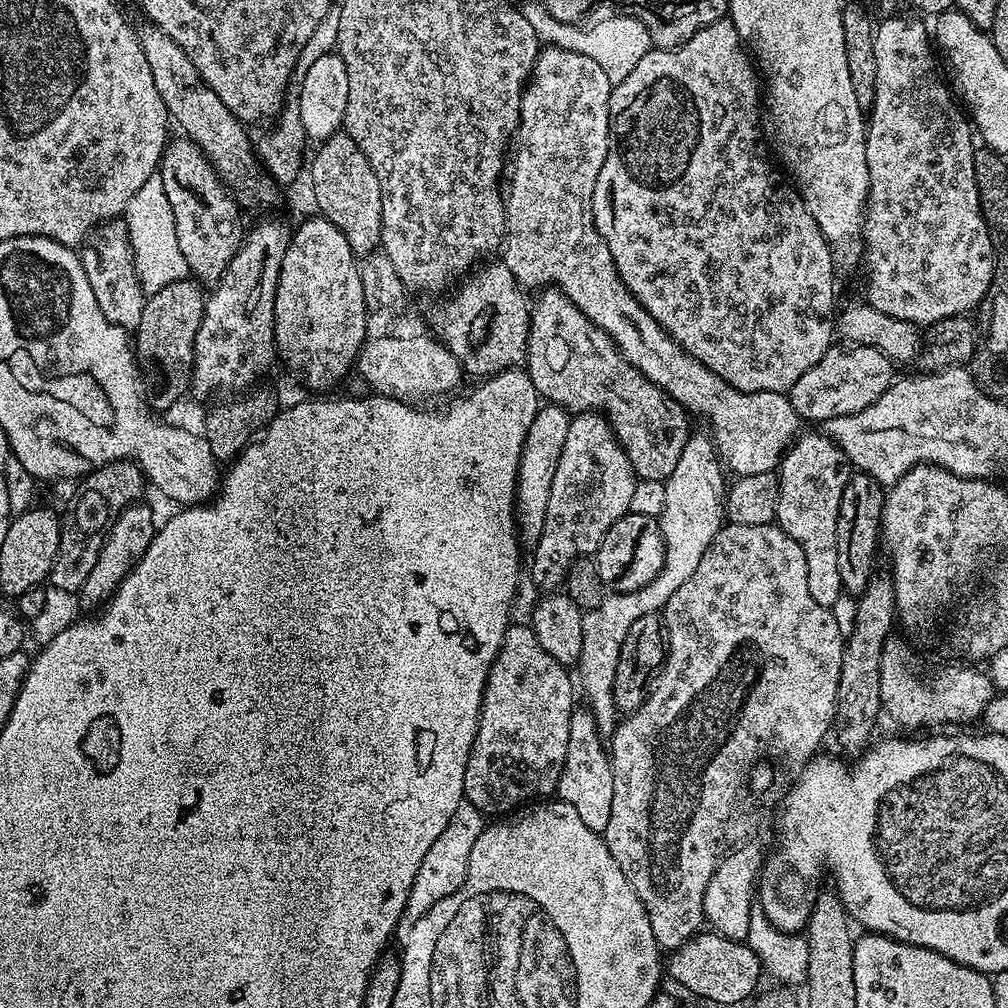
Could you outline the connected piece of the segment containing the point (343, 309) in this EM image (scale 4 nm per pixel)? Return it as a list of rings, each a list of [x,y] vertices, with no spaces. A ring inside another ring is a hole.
[[[320,214],[299,221],[300,225],[291,233],[288,249],[282,258],[280,281],[274,302],[274,322],[276,323],[276,350],[279,359],[285,360],[310,387],[313,393],[324,394],[344,375],[353,371],[360,347],[369,335],[368,301],[362,294],[360,265],[346,240],[346,235],[332,221]]]

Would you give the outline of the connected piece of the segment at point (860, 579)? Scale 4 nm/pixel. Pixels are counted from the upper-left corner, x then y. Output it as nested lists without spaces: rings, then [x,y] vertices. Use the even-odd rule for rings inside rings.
[[[853,471],[852,477],[846,482],[846,490],[842,490],[842,506],[838,506],[838,570],[842,574],[842,586],[849,597],[861,596],[873,578],[876,547],[881,547],[882,544],[885,495],[885,485],[879,484],[870,474],[857,471]]]

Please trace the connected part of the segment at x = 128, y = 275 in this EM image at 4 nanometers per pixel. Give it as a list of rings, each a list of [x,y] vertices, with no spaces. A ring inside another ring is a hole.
[[[123,219],[109,220],[107,224],[94,229],[91,236],[85,239],[78,255],[82,270],[86,270],[86,278],[90,278],[90,288],[94,291],[94,298],[98,301],[103,317],[124,331],[135,331],[138,322],[142,322],[146,293],[136,273],[132,243],[128,240],[128,228]]]

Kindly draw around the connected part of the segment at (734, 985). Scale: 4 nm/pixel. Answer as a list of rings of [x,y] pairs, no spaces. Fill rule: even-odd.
[[[701,930],[681,948],[671,949],[666,960],[666,972],[684,988],[712,1004],[740,1004],[760,984],[762,967],[758,954],[748,943],[732,941],[715,930]]]

